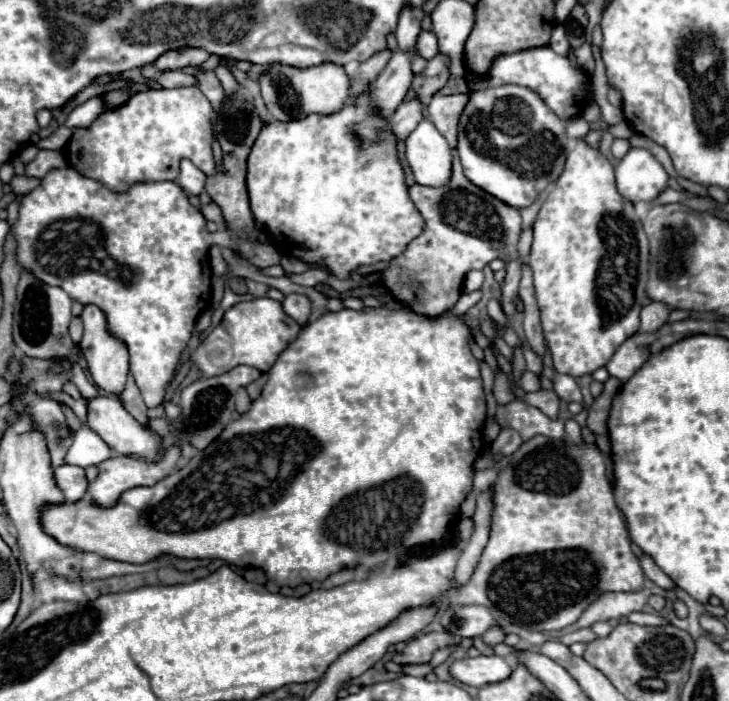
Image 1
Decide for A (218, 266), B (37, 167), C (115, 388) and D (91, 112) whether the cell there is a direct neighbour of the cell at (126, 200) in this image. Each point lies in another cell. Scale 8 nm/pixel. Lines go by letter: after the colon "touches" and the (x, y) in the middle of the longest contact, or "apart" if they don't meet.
A: touches (208, 259)
B: touches (55, 168)
C: touches (111, 334)
D: apart

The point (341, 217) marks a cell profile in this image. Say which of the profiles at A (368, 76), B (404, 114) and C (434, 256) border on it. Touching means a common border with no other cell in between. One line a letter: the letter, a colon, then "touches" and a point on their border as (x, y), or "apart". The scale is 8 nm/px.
A: touches (359, 93)
B: touches (392, 130)
C: touches (421, 216)

